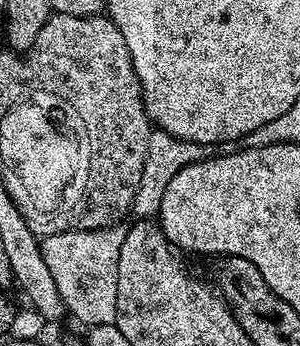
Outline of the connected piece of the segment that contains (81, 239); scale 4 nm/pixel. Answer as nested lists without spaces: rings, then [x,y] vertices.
[[[121,228],[68,230],[40,239],[43,260],[51,270],[63,304],[72,317],[82,322],[82,327],[116,323],[119,250],[124,239],[125,230]]]

